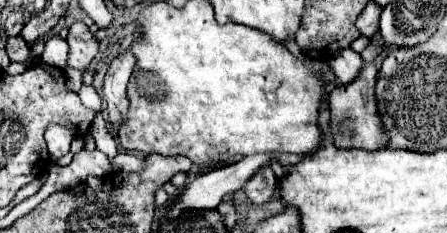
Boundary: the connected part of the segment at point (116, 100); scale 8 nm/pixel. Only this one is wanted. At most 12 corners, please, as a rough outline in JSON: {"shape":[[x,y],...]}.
{"shape":[[130,48],[110,64],[102,100],[112,130],[122,126],[126,84],[136,66]]}

